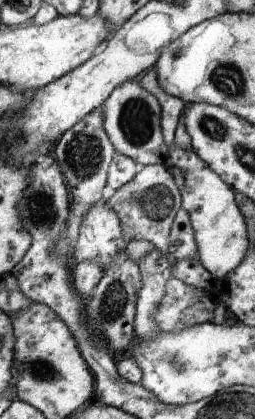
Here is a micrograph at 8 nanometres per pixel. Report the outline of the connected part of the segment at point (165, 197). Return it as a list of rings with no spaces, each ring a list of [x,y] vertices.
[[[163,164],[145,165],[145,167],[122,188],[115,190],[103,203],[115,210],[119,216],[122,233],[131,240],[150,241],[172,265],[177,261],[170,254],[171,226],[176,213],[182,208],[182,192],[172,174]]]

